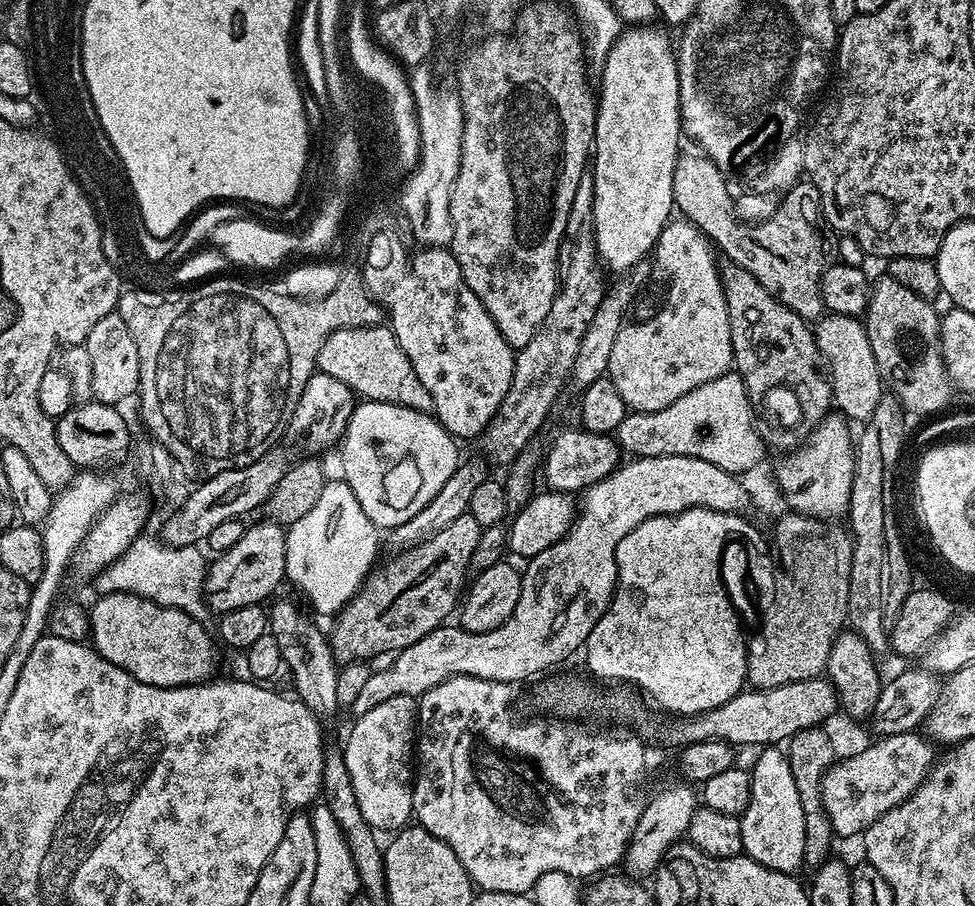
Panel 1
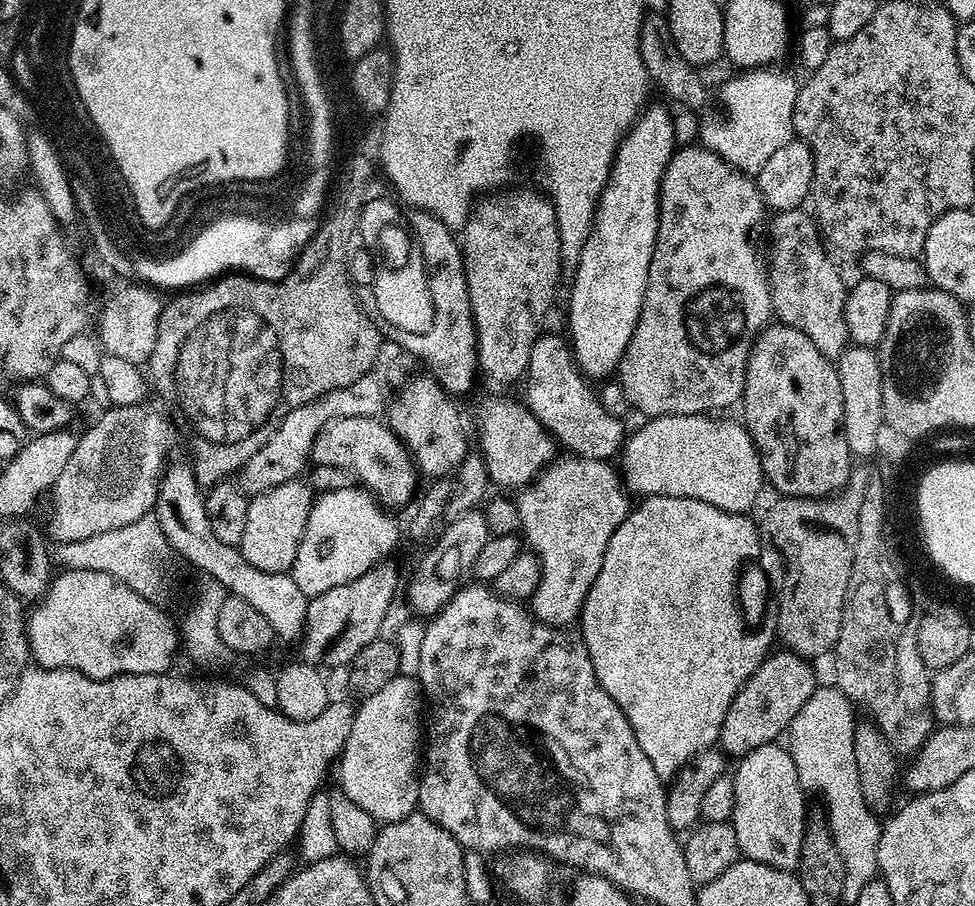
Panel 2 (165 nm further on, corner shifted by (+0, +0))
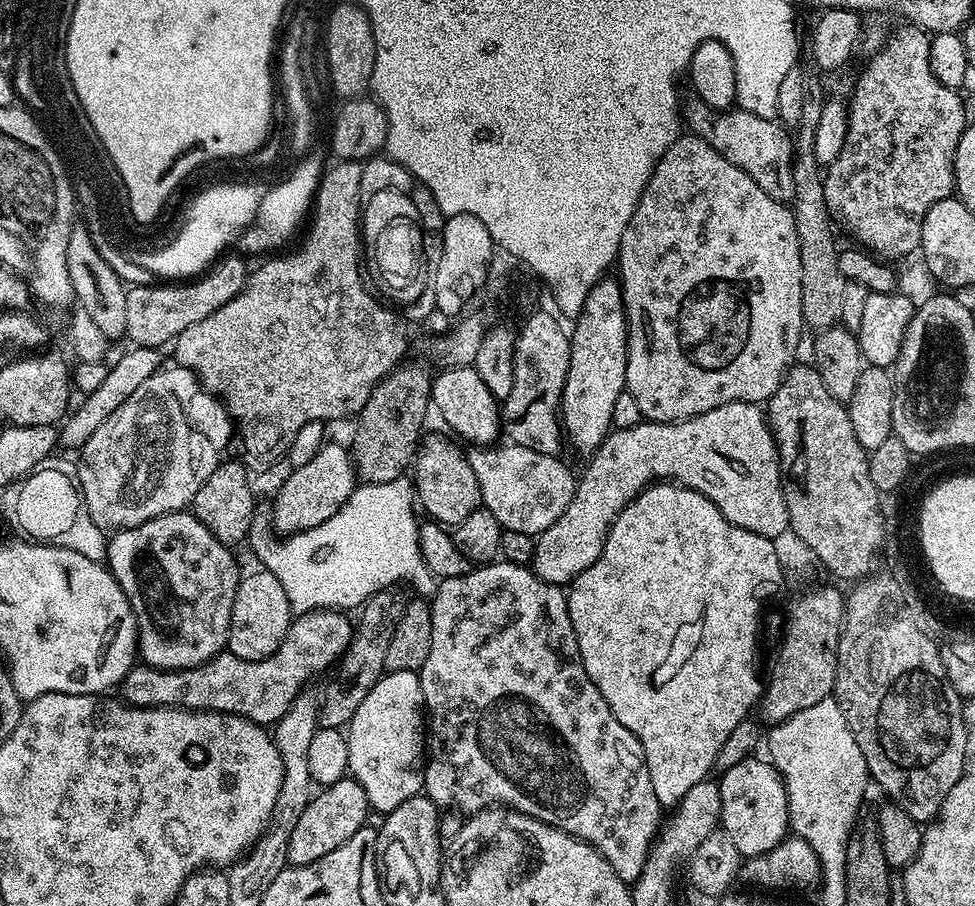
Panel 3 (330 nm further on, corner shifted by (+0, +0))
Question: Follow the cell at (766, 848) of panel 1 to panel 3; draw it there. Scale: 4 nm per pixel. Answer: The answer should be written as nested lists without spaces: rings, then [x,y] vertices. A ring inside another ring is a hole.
[[[747,758],[730,766],[730,770],[723,772],[718,780],[722,794],[722,830],[728,835],[730,842],[738,846],[741,857],[744,858],[774,850],[774,846],[781,844],[790,832],[784,777],[767,759],[754,759]]]

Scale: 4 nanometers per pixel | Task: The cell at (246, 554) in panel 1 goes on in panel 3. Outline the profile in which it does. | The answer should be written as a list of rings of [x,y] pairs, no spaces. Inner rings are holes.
[[[321,443],[320,449],[306,462],[306,466],[298,466],[289,471],[289,476],[280,484],[276,492],[276,501],[272,504],[272,516],[270,523],[277,533],[291,534],[294,532],[305,532],[314,526],[322,526],[326,518],[334,518],[341,506],[350,498],[350,494],[358,487],[356,466],[352,463],[352,453],[347,447],[340,444]]]

